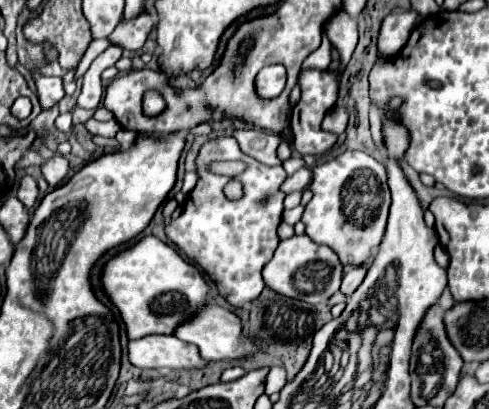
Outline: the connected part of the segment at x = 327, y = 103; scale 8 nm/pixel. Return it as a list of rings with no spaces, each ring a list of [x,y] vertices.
[[[305,70],[299,78],[299,86],[301,86],[301,100],[297,104],[297,112],[299,112],[299,122],[293,126],[293,146],[301,156],[323,156],[327,154],[335,142],[337,142],[337,134],[333,132],[325,132],[321,128],[321,122],[325,118],[325,114],[335,106],[337,96],[339,96],[339,82],[337,82],[337,72],[333,70]]]

